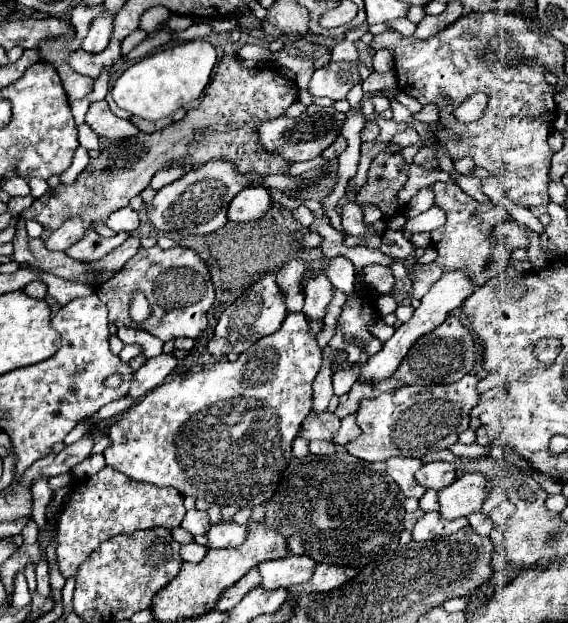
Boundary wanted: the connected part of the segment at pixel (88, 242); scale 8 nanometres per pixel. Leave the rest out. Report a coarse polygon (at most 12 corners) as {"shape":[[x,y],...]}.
{"shape":[[88,228],[66,254],[74,260],[96,262],[118,248],[130,234],[112,238]]}

